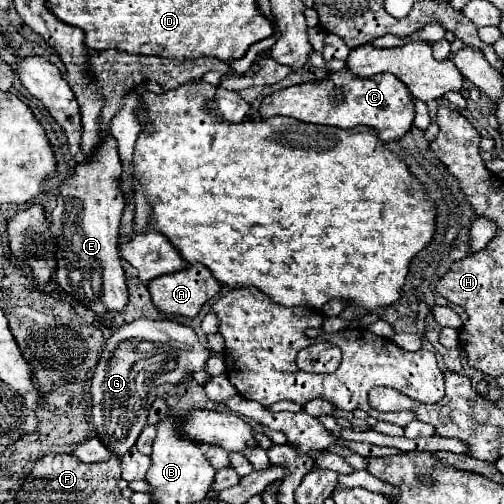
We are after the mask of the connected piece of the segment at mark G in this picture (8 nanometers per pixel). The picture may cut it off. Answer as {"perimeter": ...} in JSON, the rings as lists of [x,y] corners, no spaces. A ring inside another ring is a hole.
{"perimeter":[[[137,319],[119,327],[107,339],[105,351],[91,379],[91,417],[97,437],[101,437],[101,441],[117,455],[131,451],[147,423],[149,409],[157,397],[157,387],[163,381],[179,383],[185,377],[191,377],[191,373],[201,369],[209,357],[211,353],[199,343],[195,331],[173,319]]]}

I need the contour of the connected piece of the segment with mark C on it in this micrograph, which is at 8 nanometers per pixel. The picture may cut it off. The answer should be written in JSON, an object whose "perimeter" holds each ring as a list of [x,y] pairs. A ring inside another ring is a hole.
{"perimeter":[[[349,69],[327,75],[323,81],[309,81],[301,85],[285,87],[277,93],[267,95],[259,107],[261,119],[275,115],[293,117],[303,123],[335,125],[343,129],[353,129],[357,125],[371,125],[377,129],[383,141],[401,139],[413,127],[413,97],[409,89],[389,73],[379,73],[373,77],[359,77],[349,73]]]}

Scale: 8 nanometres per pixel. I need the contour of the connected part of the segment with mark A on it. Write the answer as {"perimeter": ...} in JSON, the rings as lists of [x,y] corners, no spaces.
{"perimeter":[[[187,263],[179,273],[167,273],[149,281],[149,293],[157,309],[183,317],[195,317],[201,305],[219,289],[221,283],[201,263]]]}

